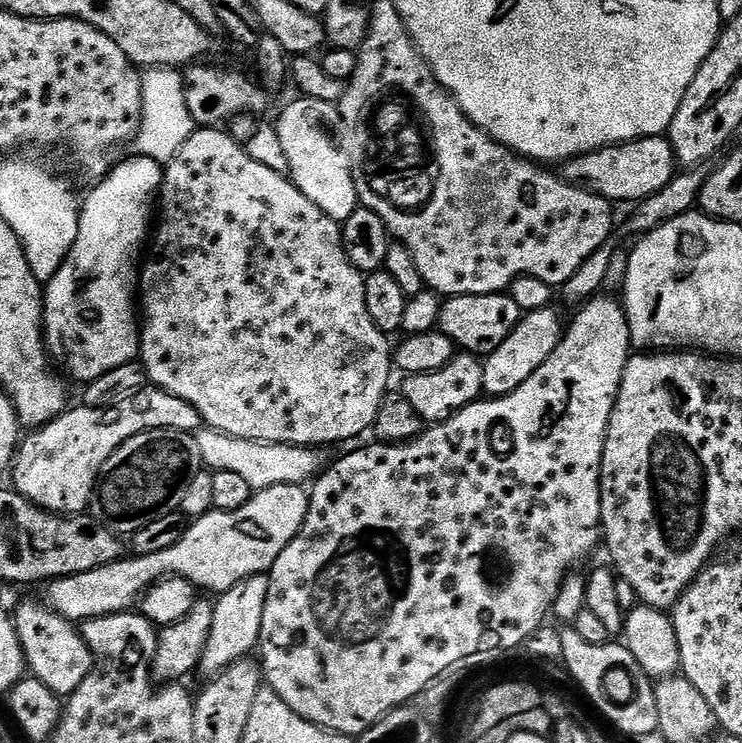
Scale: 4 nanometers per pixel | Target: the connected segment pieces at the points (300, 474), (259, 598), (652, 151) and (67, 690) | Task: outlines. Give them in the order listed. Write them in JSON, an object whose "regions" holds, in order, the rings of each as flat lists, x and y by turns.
{"regions":[[[204,426,195,434,201,463,211,471,241,475,254,492,280,484,305,483,321,469,320,456,315,449,303,445,258,443,238,439]],[[251,576,230,590,219,593,215,601,214,622,210,625,210,636,206,638,206,648,202,650,199,671,211,678,224,672,234,662,251,657,257,651,262,634,262,610,266,610,268,577]],[[667,135,663,136,642,136,639,140,627,140,624,144,611,144,609,148,599,148,597,152,588,152,585,156,573,156,571,160,563,165,562,175,569,184,573,184,575,188,585,188,588,192,598,194,602,198,606,198,609,202,619,200,635,200,637,202,650,198,650,194,658,194,658,190,662,190,662,186,669,184,678,174,678,161,676,151,672,149,672,144,668,140]],[[47,603,24,604,14,612,16,633,24,651,24,662,27,671,37,680,41,680,51,692,61,698,72,695,78,686,90,674,92,665,92,651,80,634,80,629,71,620,59,616,48,607]]]}

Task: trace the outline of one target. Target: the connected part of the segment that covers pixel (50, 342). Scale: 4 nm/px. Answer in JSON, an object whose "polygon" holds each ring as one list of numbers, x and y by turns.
{"polygon":[[139,154,133,155,133,157,133,160,121,159,119,163,113,167,112,171,97,183,100,185,98,185,85,200,83,197,82,207,80,208,78,238,74,238,74,246,70,250,70,254,65,258,64,264,56,271,56,273,54,273,54,275,52,275,51,280,47,281,46,287,43,289,44,322,42,327,44,330,44,343,47,351,51,353,55,359,57,356,58,359,64,360,65,370,68,371,74,379,80,380,79,382,87,382,94,378,98,378,102,374,114,370,114,366,133,363,140,354,141,329,138,327,138,281,142,271,140,263,142,260,142,253,146,248,146,241,150,236,150,229,154,224,154,209,158,204,160,183,164,181,164,168,162,167,161,161,151,160,150,158,146,158]]}

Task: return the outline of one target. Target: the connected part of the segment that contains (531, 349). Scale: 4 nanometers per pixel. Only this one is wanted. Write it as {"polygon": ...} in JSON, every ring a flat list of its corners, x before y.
{"polygon":[[549,306,527,313,517,324,515,330,508,335,506,342,502,342,498,350,488,353,483,361,484,369,482,370,485,397,510,394,518,386,522,386,522,382,526,382,526,378,530,378,530,374,534,374,534,370,538,370,538,366,542,366,542,362,550,358,550,354,554,354,554,350,560,345,562,335,560,316,554,309,555,307]]}

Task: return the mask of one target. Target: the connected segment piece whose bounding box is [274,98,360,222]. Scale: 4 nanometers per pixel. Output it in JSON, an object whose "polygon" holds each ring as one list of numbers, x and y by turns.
{"polygon":[[296,98,293,104,288,104,280,112,280,121,274,128,274,135,282,138,282,154,286,154,288,163,287,175,296,189,318,210,322,210,332,220,343,222,354,214,360,204,358,194,354,190,352,177,353,165,348,164,349,153,332,141,330,133,324,129,324,119,334,112,333,105,307,98]]}

